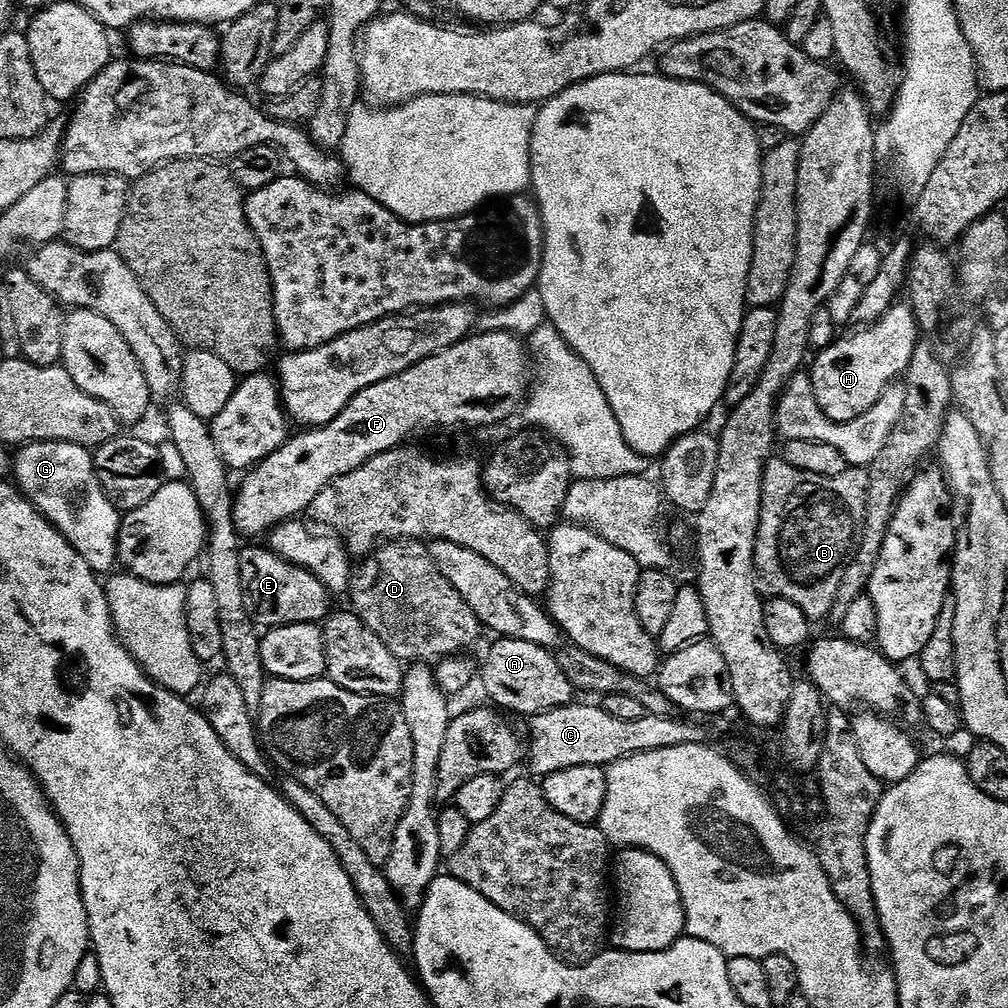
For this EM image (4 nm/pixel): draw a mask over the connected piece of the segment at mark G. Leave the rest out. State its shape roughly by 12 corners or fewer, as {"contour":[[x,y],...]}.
{"contour":[[25,444],[14,484],[108,574],[122,514],[89,449]]}

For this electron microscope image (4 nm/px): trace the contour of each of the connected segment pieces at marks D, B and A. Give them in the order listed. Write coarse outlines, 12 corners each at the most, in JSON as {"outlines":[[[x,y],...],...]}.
{"outlines":[[[415,540],[384,542],[351,607],[401,662],[480,640],[474,610]],[[769,459],[761,597],[833,615],[862,538],[868,473]],[[497,639],[478,672],[491,703],[531,718],[573,703],[559,659]]]}

